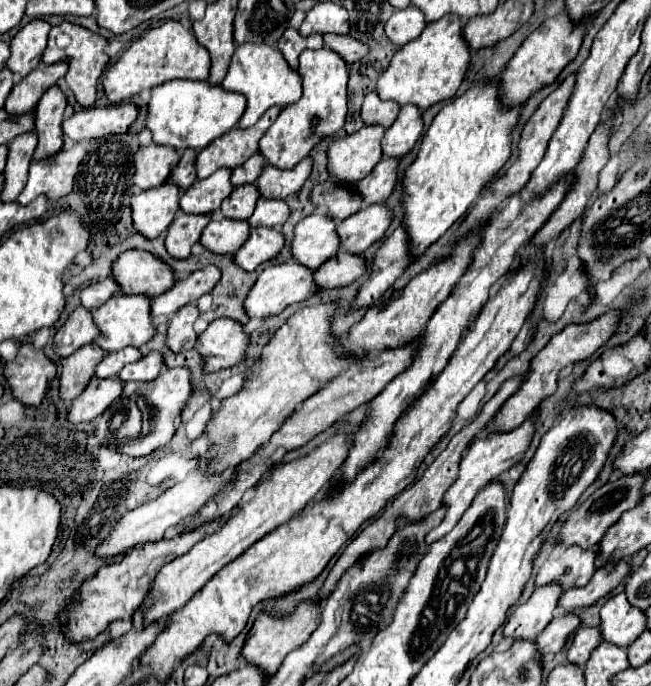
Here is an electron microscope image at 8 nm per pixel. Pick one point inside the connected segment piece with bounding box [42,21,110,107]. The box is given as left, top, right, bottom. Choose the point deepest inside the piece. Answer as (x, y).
(85, 49)

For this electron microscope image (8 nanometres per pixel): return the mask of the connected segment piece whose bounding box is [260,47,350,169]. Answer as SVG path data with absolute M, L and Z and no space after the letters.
M306 49L300 55L300 67L302 75L302 87L304 93L298 103L286 105L274 125L268 129L268 133L260 139L260 151L266 157L270 165L290 169L296 163L300 163L318 141L324 137L336 135L348 115L348 79L350 79L350 69L348 63L334 53L332 49Z

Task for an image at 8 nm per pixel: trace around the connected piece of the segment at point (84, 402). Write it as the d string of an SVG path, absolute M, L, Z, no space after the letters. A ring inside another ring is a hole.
M94 377L88 383L88 387L82 391L82 395L78 395L70 403L68 419L72 423L96 419L100 413L104 413L114 403L114 399L122 395L122 389L124 389L124 383L118 381L116 377L110 377L110 379Z

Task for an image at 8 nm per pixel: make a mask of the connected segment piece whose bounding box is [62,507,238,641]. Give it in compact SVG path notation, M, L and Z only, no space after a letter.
M234 507L228 515L208 521L206 525L200 525L196 529L192 529L190 533L184 531L172 539L160 539L160 541L152 541L146 543L142 547L134 547L132 551L128 551L124 555L124 559L120 563L110 563L104 565L92 579L88 579L82 589L80 595L76 597L76 601L72 603L72 607L62 615L62 621L66 621L66 635L72 641L86 641L86 639L94 639L98 633L102 633L112 621L118 619L130 619L136 609L142 605L142 601L146 599L146 595L150 593L150 587L154 585L154 577L158 575L158 569L162 569L162 565L174 561L176 557L180 557L182 553L186 553L192 545L196 545L198 541L202 541L202 537L216 533L224 521L236 511L238 507Z

